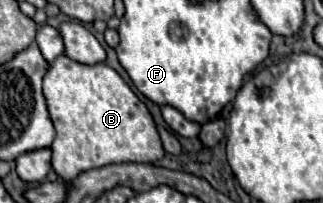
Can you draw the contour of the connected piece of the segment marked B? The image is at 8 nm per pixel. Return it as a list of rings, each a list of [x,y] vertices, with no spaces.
[[[61,55],[43,77],[43,95],[57,133],[51,145],[51,165],[63,181],[109,163],[153,163],[163,159],[165,151],[151,113],[109,65],[83,65]]]

